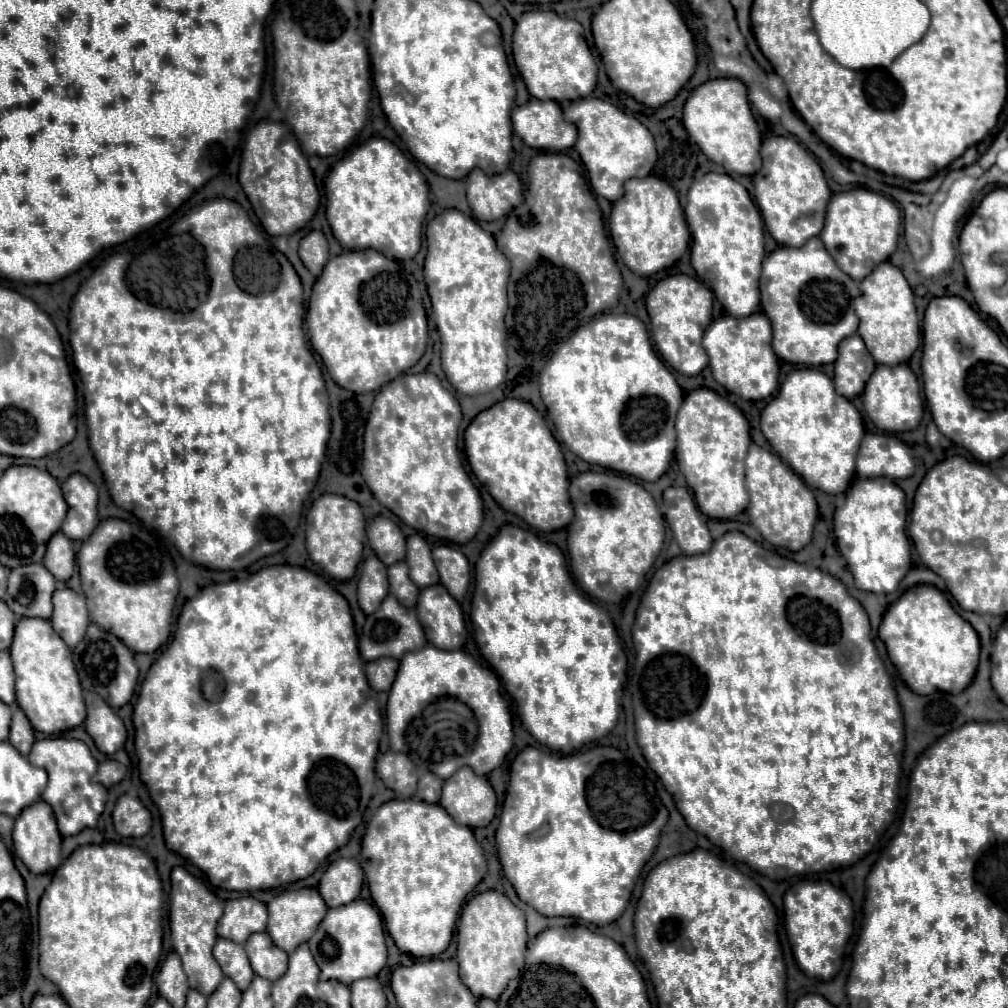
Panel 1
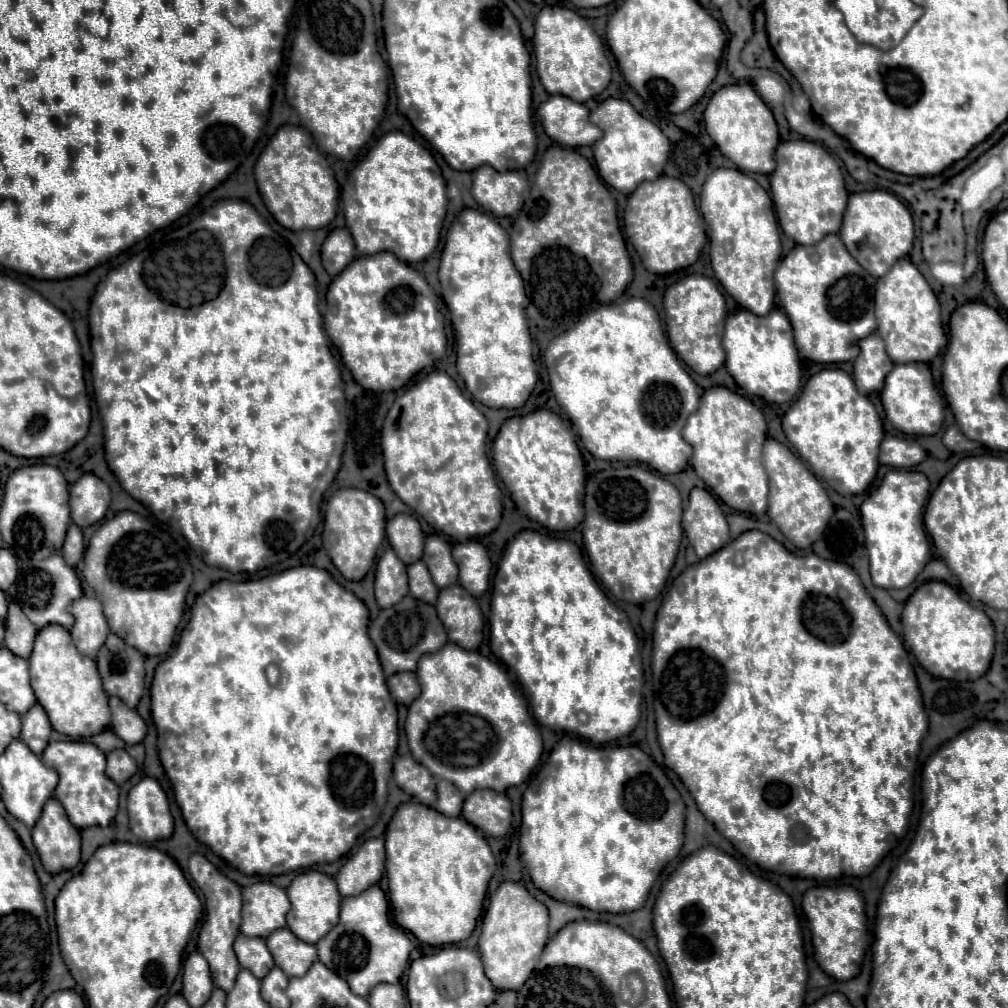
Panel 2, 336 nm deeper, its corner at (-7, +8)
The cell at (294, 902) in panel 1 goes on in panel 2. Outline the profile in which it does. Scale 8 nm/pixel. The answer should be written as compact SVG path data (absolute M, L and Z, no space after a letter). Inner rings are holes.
M316 870L302 872L286 888L286 894L292 904L292 908L288 912L288 928L302 942L316 944L320 938L324 938L324 934L328 934L328 930L332 930L332 926L336 926L338 912L340 912L340 894L336 890L334 878L330 878L322 872L316 872Z

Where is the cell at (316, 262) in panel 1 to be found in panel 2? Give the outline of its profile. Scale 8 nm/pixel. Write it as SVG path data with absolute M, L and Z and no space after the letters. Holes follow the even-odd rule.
M346 228L332 230L322 244L322 264L330 276L340 274L340 270L344 270L344 266L348 266L354 256L356 248Z

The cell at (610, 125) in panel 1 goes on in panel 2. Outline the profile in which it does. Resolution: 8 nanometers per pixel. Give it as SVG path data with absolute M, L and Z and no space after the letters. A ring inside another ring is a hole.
M606 98L596 110L590 112L590 120L604 132L604 136L592 148L598 174L606 184L624 194L630 194L640 182L656 180L662 174L668 160L670 142L664 132L654 122L638 114L628 100Z

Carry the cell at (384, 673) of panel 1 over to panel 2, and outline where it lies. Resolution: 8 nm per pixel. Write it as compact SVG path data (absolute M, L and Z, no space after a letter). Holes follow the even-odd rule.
M398 672L392 674L388 680L388 690L392 694L392 698L404 706L408 706L412 702L412 698L416 698L420 694L420 686L416 680L414 672Z

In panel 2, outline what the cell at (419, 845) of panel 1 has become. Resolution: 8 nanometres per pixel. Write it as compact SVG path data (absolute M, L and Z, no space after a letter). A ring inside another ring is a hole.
M404 802L394 810L386 828L388 898L394 922L400 928L412 932L420 942L430 946L446 946L466 940L476 928L476 920L482 912L484 896L494 870L496 860L484 834L470 822L464 822L462 816L448 818L420 802Z

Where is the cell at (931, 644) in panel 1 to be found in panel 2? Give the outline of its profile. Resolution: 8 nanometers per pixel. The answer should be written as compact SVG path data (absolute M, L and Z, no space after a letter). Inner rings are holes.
M924 582L904 604L902 610L904 642L912 656L936 678L976 680L980 678L994 654L994 626L984 610L970 606L946 582Z

